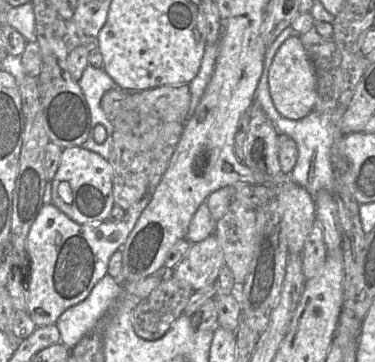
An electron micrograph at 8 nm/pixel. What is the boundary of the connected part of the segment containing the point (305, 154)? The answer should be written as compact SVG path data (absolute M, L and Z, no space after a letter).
M286 27L267 48L264 57L263 73L255 93L255 99L266 115L272 120L278 132L290 136L297 143L299 151L298 160L291 173L288 174L292 182L305 188L314 197L321 190L327 190L335 196L337 194L336 185L339 181L335 177L331 153L332 146L336 141L336 129L339 127L339 121L345 111L345 107L338 105L335 110L326 113L312 110L306 117L300 120L292 120L283 117L278 112L270 95L268 85L269 68L279 47L293 34L295 34L294 30L291 27Z

